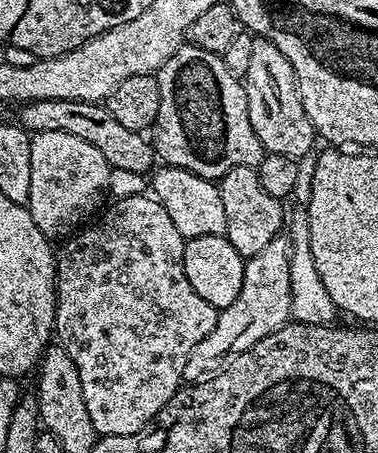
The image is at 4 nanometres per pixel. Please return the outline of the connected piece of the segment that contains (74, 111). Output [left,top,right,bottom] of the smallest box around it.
[18,99,154,175]

